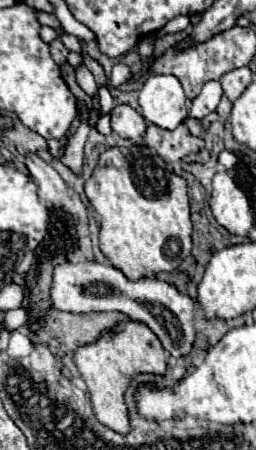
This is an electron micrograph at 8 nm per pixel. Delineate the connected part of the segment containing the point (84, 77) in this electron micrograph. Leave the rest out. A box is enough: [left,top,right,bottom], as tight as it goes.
[75,65,97,97]

